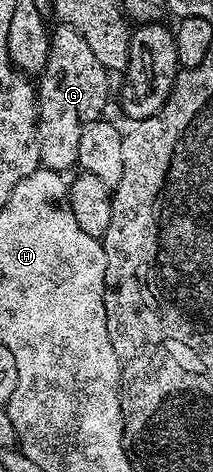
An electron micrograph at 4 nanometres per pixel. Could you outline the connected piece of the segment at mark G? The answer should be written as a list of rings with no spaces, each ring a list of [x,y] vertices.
[[[57,25],[52,28],[49,37],[49,56],[44,74],[40,76],[36,84],[37,92],[37,140],[39,141],[39,153],[41,154],[42,164],[48,170],[68,172],[69,166],[74,166],[79,157],[79,137],[83,137],[83,129],[86,123],[93,123],[102,118],[105,102],[109,99],[109,79],[110,72],[91,53],[91,45],[73,27]]]

